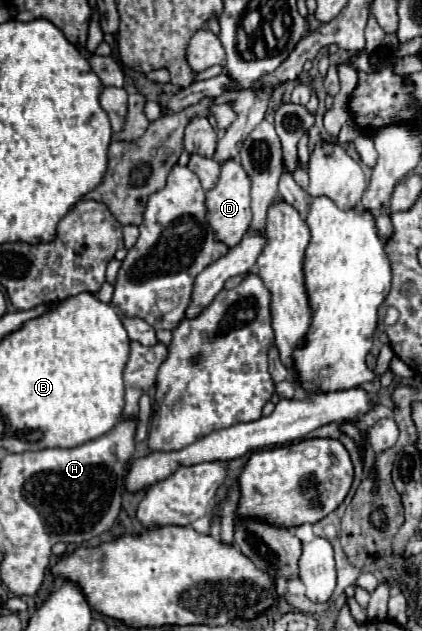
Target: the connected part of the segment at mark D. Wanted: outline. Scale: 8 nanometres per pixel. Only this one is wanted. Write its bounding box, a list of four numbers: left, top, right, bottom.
[206,159,252,247]

